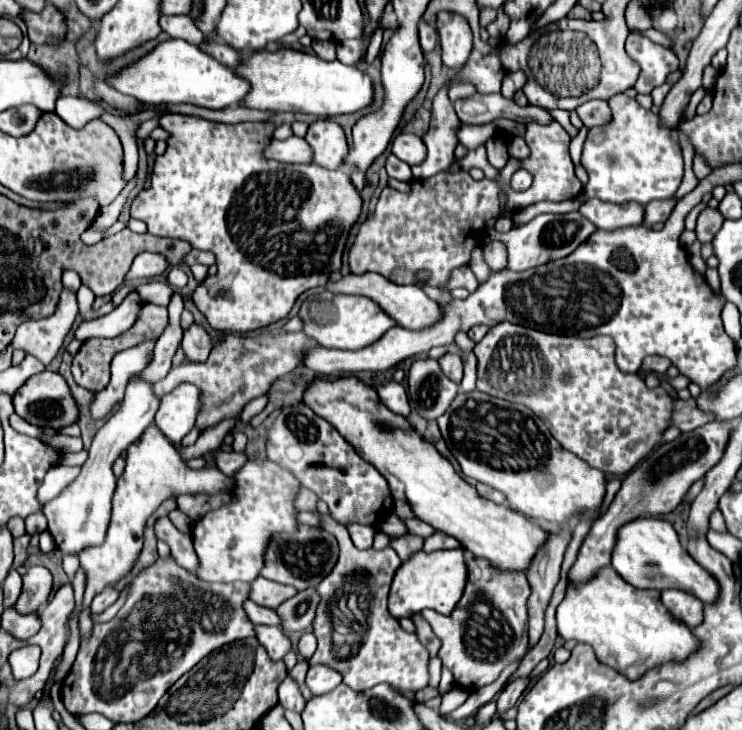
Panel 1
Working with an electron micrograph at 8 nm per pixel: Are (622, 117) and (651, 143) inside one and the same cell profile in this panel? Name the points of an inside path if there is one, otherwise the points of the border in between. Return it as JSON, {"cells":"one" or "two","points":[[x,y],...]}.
{"cells":"one","points":[[626,131]]}

